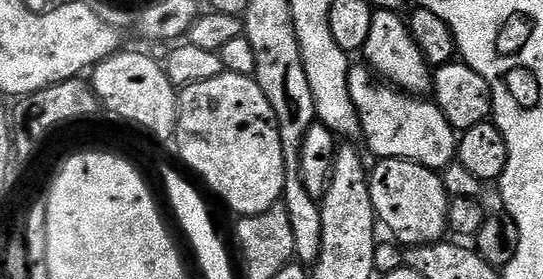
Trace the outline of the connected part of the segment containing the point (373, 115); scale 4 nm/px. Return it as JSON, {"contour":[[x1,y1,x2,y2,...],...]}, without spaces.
{"contour":[[363,64,352,65,349,92,359,114,362,141,367,141,367,146,376,154,376,159,404,158,407,162,416,162,436,172,442,172,446,166,456,161,459,149,457,132,449,124,449,120,445,120,441,108,434,101,384,84]]}

